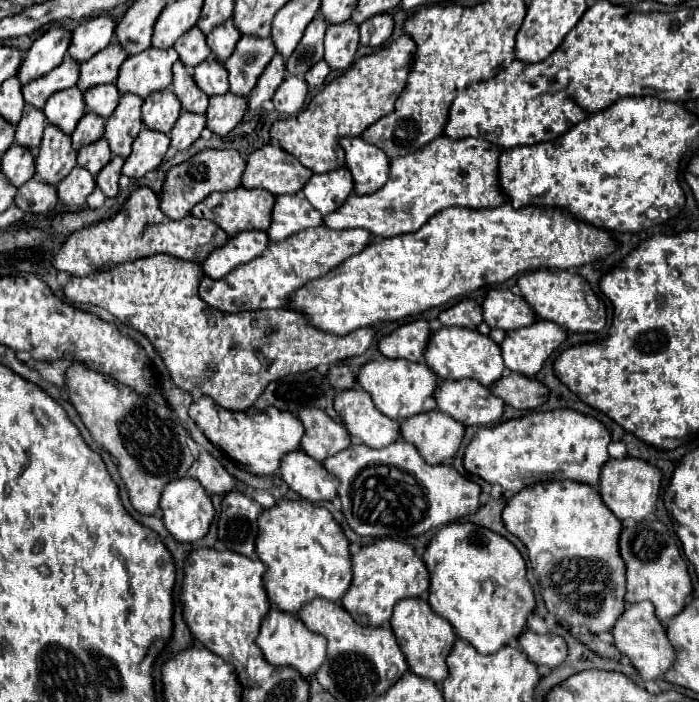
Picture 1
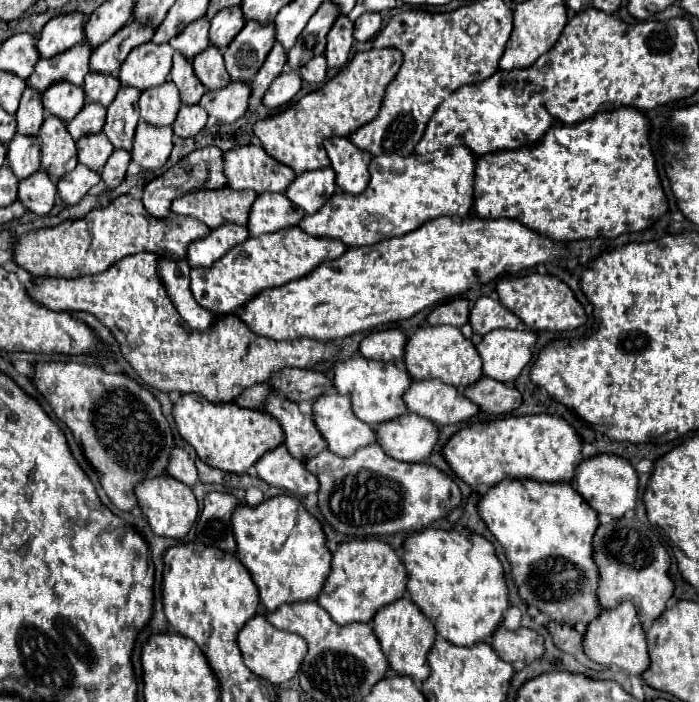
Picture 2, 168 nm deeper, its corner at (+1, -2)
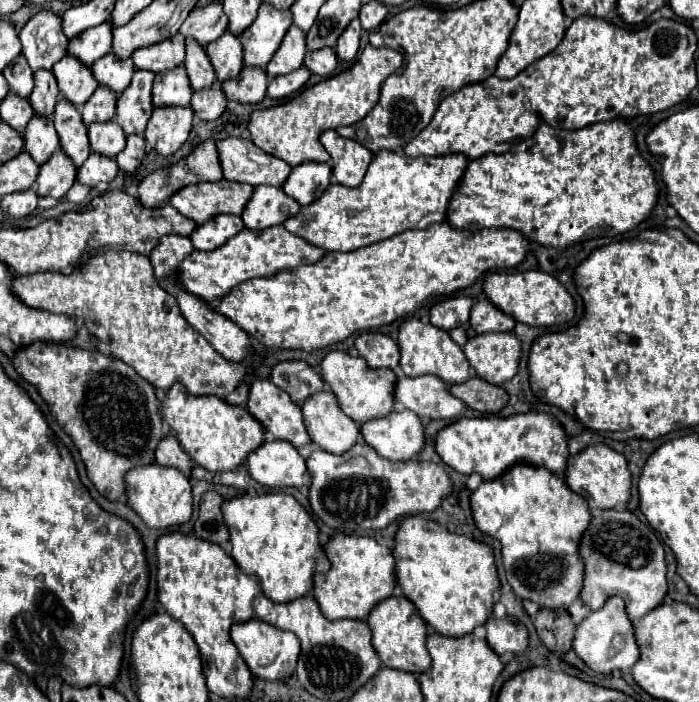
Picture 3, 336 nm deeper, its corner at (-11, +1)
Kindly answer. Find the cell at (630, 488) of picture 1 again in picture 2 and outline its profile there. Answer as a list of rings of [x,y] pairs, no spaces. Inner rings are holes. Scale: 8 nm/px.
[[[602,453],[602,455],[596,455],[596,457],[584,459],[580,463],[580,469],[576,471],[576,479],[574,479],[572,485],[598,513],[606,513],[606,515],[612,515],[614,519],[620,519],[620,517],[626,515],[626,511],[636,509],[638,473],[630,465],[630,461],[626,461],[618,455]]]

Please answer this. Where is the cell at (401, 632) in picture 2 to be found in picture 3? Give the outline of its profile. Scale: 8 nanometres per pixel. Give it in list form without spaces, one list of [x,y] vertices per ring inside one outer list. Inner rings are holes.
[[[394,594],[380,604],[376,604],[368,618],[366,618],[370,630],[372,630],[372,646],[376,654],[380,654],[382,666],[396,668],[402,672],[410,674],[420,674],[428,670],[430,664],[430,654],[426,650],[426,624],[422,618],[416,614],[414,606],[404,598],[402,594]]]

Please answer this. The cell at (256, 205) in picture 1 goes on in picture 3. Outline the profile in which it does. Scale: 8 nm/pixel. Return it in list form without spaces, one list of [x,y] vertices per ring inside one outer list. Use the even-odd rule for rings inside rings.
[[[230,180],[200,182],[180,188],[168,202],[186,218],[202,224],[216,214],[240,214],[252,190],[254,188],[248,184]]]

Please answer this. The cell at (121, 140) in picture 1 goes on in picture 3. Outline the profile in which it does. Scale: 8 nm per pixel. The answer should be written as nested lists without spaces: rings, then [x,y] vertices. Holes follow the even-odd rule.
[[[136,70],[134,78],[118,96],[116,102],[116,122],[126,134],[142,134],[152,114],[152,82],[154,74],[150,70]]]

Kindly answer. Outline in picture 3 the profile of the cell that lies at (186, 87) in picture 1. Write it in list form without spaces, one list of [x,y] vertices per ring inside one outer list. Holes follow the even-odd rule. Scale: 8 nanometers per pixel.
[[[186,38],[186,60],[184,66],[188,70],[188,78],[194,90],[200,88],[210,88],[212,82],[216,80],[214,68],[210,64],[210,58],[198,42],[192,42],[192,38]]]

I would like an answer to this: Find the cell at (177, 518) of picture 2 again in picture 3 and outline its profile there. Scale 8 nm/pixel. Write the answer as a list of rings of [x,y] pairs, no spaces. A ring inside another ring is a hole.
[[[160,464],[138,466],[132,468],[124,476],[128,506],[150,526],[150,528],[166,528],[178,526],[190,520],[192,516],[192,488],[184,472],[176,468],[166,468]]]

